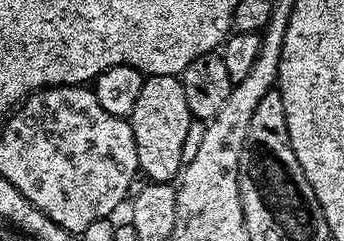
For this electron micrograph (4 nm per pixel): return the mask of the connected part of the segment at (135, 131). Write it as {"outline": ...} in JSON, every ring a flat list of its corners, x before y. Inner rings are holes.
{"outline":[[177,75,146,76,140,90,140,98,129,116,130,139,136,142,138,170,148,174,156,184,171,183,181,173,183,166,184,138,192,121,188,110,188,98,184,98,184,86]]}

